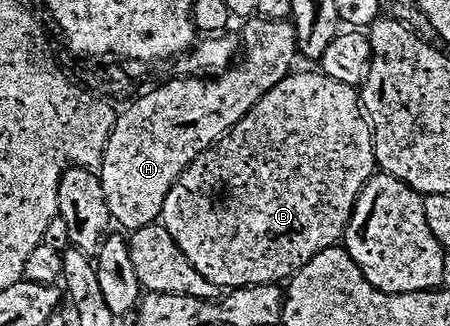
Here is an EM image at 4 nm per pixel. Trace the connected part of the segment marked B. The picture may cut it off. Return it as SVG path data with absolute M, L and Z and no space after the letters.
M292 71L287 77L274 84L270 90L250 107L250 111L228 132L220 136L212 148L199 153L191 163L178 175L178 179L170 187L170 191L164 200L164 212L162 223L166 231L174 239L174 243L190 259L199 273L210 283L217 287L239 289L246 285L270 285L283 282L292 276L297 269L302 268L310 258L318 255L318 251L329 249L343 238L344 228L352 214L354 203L362 191L362 187L377 172L376 156L374 155L374 143L372 142L372 126L360 104L357 90L346 83L338 83L338 79L330 79L325 73L313 71L313 73L297 73Z

